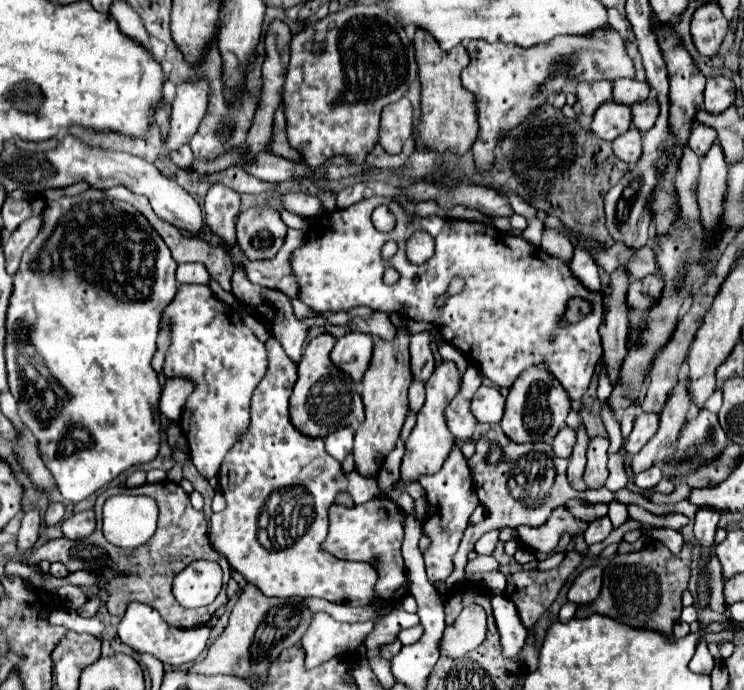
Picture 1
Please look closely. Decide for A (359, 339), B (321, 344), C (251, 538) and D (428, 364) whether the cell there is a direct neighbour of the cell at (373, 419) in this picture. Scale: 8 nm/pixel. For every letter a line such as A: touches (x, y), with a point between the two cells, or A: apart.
A: touches (369, 362)
B: touches (363, 409)
C: touches (361, 474)
D: touches (410, 357)

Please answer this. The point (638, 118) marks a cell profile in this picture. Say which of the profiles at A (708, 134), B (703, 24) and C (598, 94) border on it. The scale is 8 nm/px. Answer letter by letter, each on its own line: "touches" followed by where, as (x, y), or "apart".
A: apart
B: apart
C: apart

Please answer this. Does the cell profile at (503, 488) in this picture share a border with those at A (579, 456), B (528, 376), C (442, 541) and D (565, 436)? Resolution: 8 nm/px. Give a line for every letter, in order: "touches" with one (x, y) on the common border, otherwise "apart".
A: touches (568, 479)
B: touches (521, 442)
C: touches (473, 481)
D: touches (557, 455)

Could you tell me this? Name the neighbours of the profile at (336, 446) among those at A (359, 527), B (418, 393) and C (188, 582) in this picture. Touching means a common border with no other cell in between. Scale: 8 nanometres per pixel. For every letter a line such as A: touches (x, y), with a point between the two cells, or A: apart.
A: apart
B: apart
C: apart

